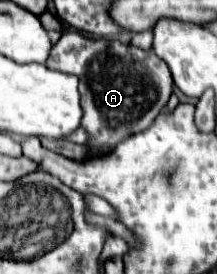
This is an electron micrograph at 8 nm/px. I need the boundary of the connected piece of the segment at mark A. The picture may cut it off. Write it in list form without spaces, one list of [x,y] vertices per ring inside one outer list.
[[[72,29],[62,33],[52,47],[46,67],[78,75],[84,107],[82,127],[90,135],[88,145],[104,153],[110,153],[130,135],[148,129],[164,109],[174,85],[168,75],[168,65],[152,51],[142,51],[124,43],[120,45],[112,39],[90,39]]]

